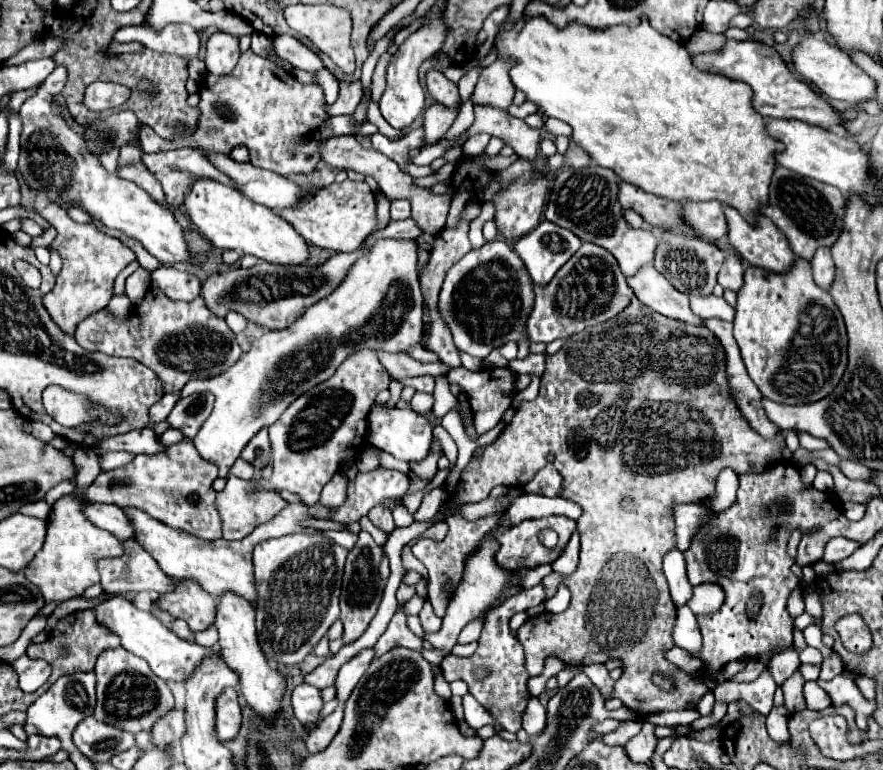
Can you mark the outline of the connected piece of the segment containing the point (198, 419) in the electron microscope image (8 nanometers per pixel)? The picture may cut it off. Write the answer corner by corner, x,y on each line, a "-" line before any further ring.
203,391
203,393
193,393
189,397
183,397
177,401
173,411
169,413
167,421
171,427
181,429
185,437
193,439
199,431
199,427
205,423
213,409
213,393

